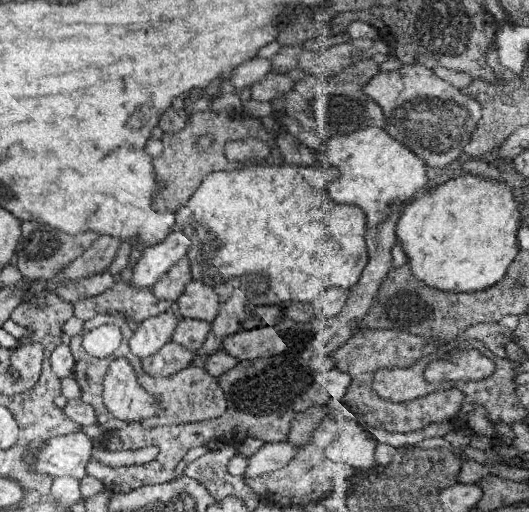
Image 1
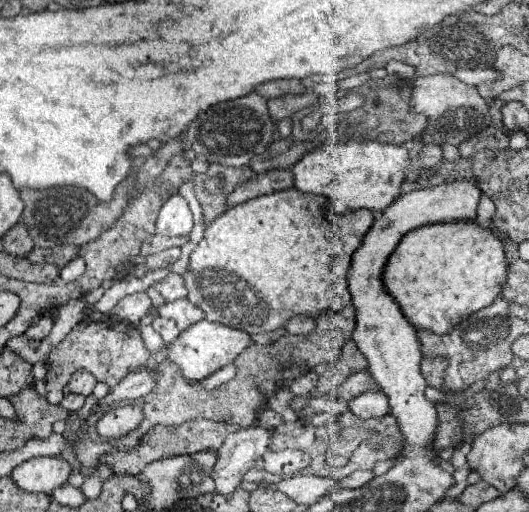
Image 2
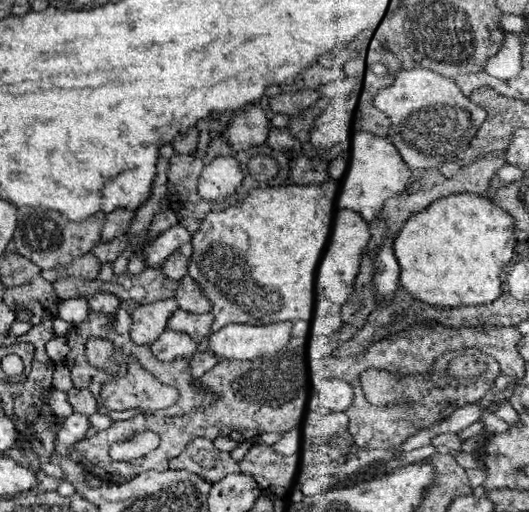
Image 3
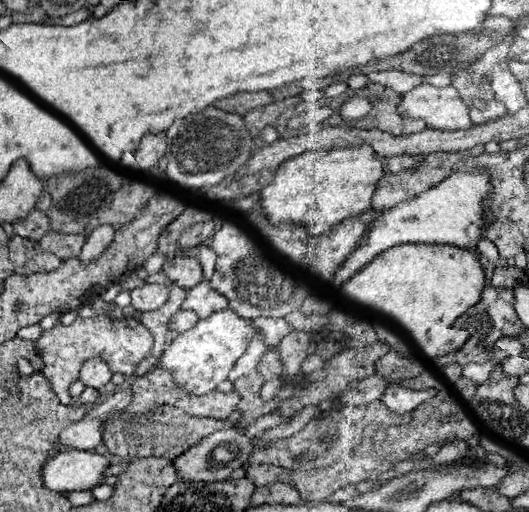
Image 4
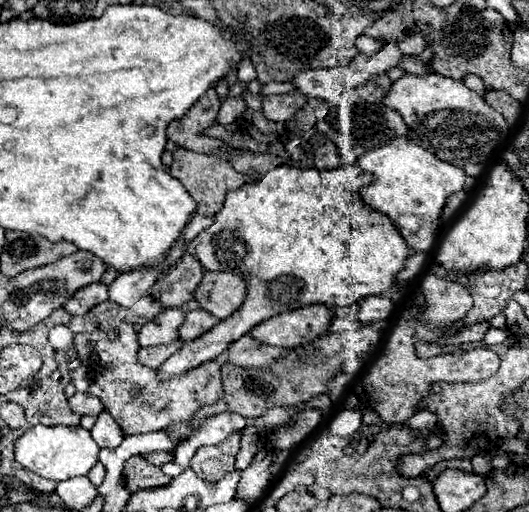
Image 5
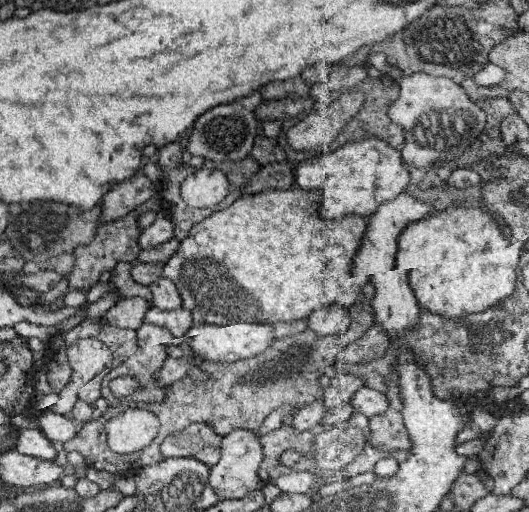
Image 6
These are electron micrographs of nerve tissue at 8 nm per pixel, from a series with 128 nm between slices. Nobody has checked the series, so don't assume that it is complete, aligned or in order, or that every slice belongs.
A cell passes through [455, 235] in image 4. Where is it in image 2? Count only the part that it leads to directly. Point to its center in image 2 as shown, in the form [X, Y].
[415, 484]

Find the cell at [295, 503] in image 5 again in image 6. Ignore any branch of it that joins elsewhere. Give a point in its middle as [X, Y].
[285, 505]

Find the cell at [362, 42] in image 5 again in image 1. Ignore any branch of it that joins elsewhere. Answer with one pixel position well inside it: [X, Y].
[357, 30]

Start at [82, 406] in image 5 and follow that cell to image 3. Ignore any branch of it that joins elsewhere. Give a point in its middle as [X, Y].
[83, 401]

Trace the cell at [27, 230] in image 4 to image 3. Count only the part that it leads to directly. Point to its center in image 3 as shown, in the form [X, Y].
[15, 270]

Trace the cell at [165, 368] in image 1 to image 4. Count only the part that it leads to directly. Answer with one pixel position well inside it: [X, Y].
[182, 321]

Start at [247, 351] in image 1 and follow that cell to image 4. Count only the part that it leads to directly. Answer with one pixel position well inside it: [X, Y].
[200, 360]

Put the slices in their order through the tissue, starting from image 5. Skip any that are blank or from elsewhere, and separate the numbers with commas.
5, 1, 3, 6, 2, 4

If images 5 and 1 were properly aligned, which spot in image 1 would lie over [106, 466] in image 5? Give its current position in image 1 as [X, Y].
[98, 474]

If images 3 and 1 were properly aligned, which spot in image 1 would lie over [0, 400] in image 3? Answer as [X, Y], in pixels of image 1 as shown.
[5, 408]

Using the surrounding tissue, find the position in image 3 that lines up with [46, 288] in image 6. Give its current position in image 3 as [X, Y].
[61, 287]

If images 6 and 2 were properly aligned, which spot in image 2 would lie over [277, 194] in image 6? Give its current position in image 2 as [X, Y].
[285, 191]

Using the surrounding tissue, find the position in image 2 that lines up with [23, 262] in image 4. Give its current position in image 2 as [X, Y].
[10, 263]

